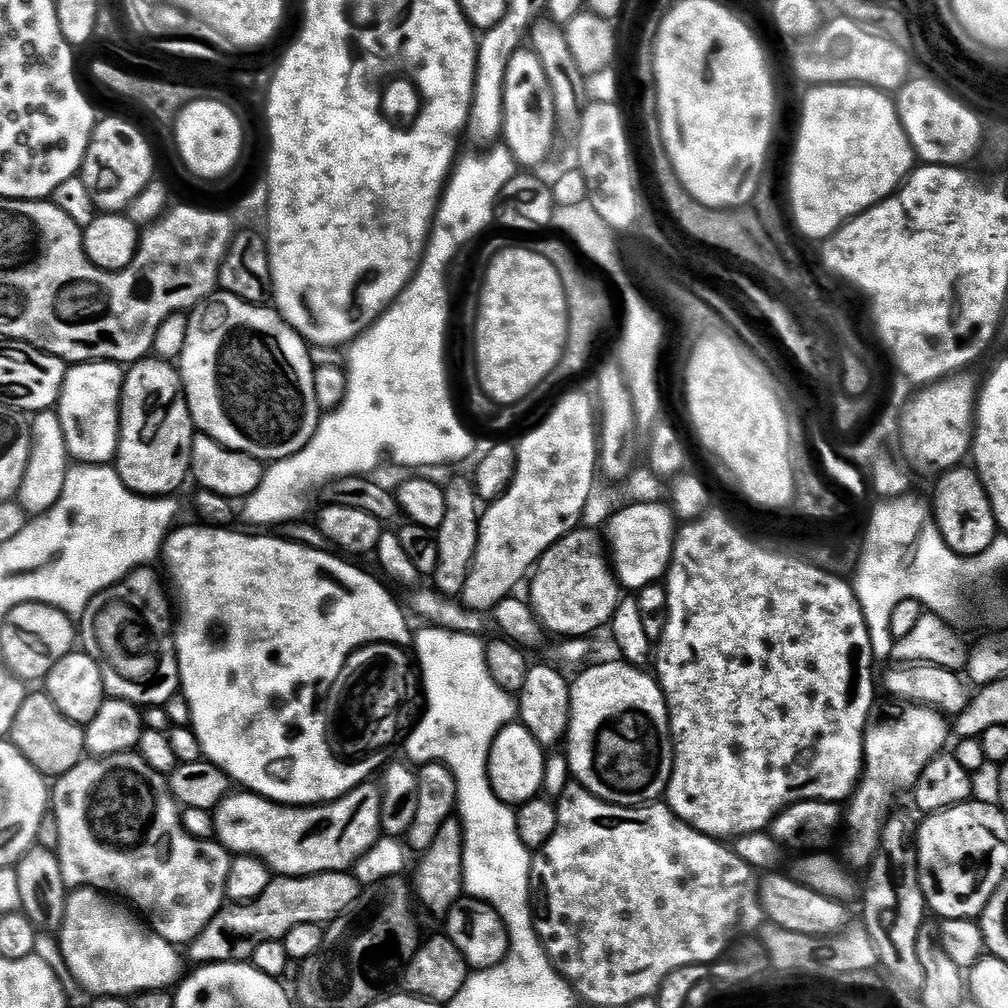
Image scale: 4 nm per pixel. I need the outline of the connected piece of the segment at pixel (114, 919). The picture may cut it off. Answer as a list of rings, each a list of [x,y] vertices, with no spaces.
[[[97,891],[96,900],[80,900],[76,908],[72,908],[72,904],[66,899],[64,901],[64,921],[58,926],[60,952],[64,955],[69,970],[76,975],[77,982],[84,984],[85,990],[92,992],[93,997],[123,996],[125,998],[132,998],[141,992],[149,992],[155,988],[168,988],[175,985],[182,976],[180,956],[176,953],[179,952],[177,945],[166,942],[166,938],[162,938],[154,929],[149,928],[135,911],[129,910],[123,903],[108,896],[100,900],[104,894]]]

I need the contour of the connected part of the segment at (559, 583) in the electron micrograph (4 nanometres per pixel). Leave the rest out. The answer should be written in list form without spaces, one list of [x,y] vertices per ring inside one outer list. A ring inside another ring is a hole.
[[[573,530],[554,546],[540,553],[531,573],[530,607],[545,629],[557,632],[560,638],[591,637],[600,627],[611,625],[612,617],[622,599],[618,583],[602,540],[592,532]],[[600,544],[601,548],[600,549]],[[604,551],[604,552],[603,552]]]

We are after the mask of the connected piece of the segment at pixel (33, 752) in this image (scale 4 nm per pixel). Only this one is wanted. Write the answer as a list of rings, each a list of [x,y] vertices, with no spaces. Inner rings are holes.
[[[29,691],[14,718],[10,743],[32,763],[39,772],[48,778],[59,778],[66,775],[74,766],[85,759],[84,728],[70,722],[66,714],[48,697],[47,691]]]

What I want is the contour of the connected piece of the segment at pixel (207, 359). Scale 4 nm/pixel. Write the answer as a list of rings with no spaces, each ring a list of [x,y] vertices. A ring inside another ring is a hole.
[[[220,290],[211,296],[205,296],[202,303],[191,309],[190,315],[187,317],[187,319],[189,318],[188,325],[183,329],[186,334],[186,342],[178,361],[178,371],[182,391],[185,398],[188,399],[188,409],[192,415],[193,425],[203,435],[214,438],[219,444],[226,446],[230,450],[238,450],[242,454],[250,454],[262,462],[275,462],[298,454],[298,450],[302,450],[306,446],[306,442],[310,442],[310,438],[314,438],[314,434],[320,425],[322,409],[314,394],[314,374],[316,373],[316,368],[314,363],[312,364],[311,354],[308,353],[310,351],[309,345],[303,336],[297,334],[281,318],[275,307],[264,307],[263,303],[251,304],[242,299],[241,296],[235,295],[228,290]]]

